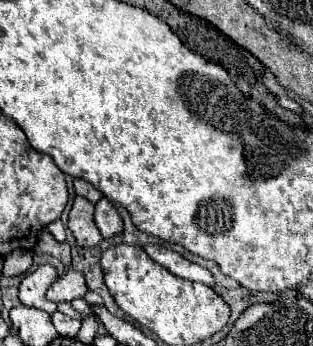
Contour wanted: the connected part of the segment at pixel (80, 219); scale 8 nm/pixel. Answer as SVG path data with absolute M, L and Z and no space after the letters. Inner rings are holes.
M76 196L74 204L72 204L68 228L72 230L76 244L80 248L92 248L102 242L102 234L98 232L98 228L94 224L94 204L90 204L82 196Z

